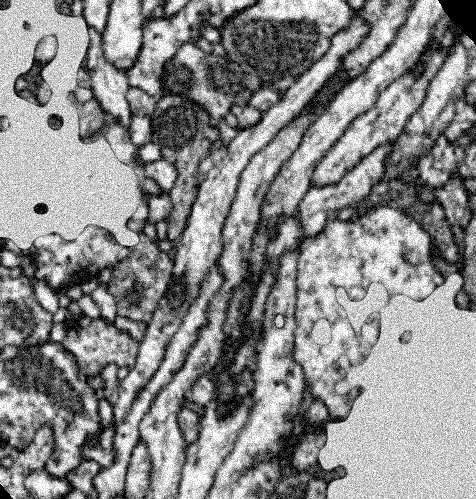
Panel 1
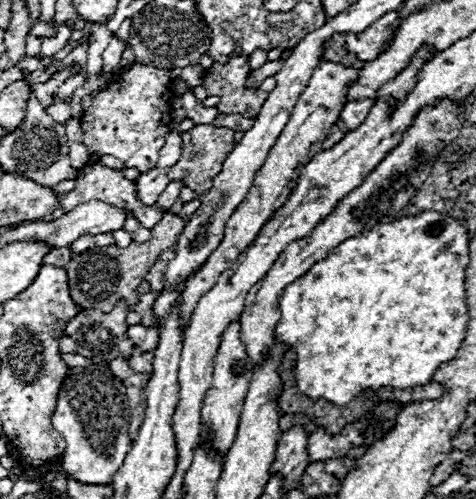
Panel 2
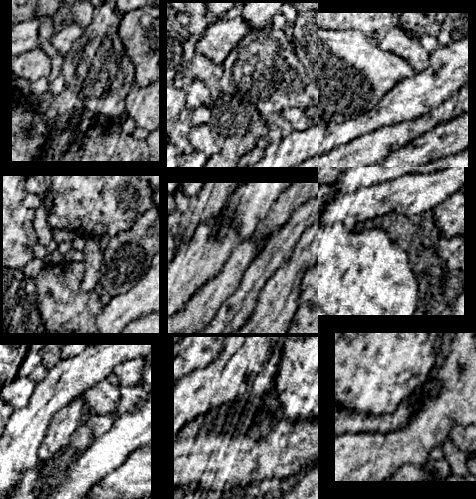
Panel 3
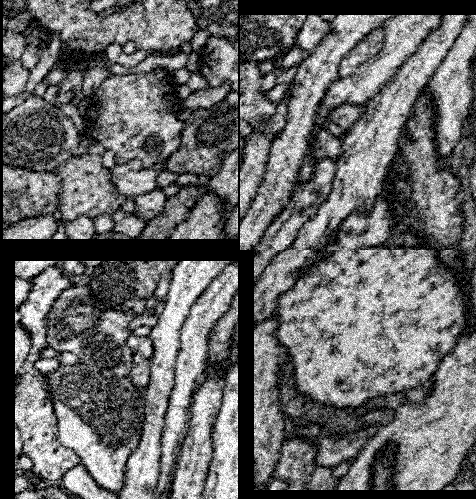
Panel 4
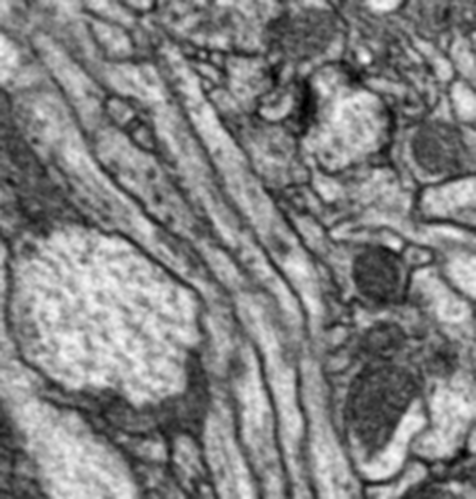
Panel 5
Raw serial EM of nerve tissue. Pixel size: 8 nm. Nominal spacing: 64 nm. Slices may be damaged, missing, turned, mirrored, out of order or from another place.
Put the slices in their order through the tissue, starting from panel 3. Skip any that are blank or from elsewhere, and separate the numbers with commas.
3, 4, 1, 5, 2

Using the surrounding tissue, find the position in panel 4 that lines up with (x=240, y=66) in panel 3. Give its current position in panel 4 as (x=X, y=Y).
(x=70, y=302)

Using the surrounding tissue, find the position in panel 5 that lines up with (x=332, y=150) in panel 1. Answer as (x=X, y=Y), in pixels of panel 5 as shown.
(x=264, y=384)

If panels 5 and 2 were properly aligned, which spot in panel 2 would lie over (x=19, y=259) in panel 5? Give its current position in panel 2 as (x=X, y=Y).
(x=456, y=259)

